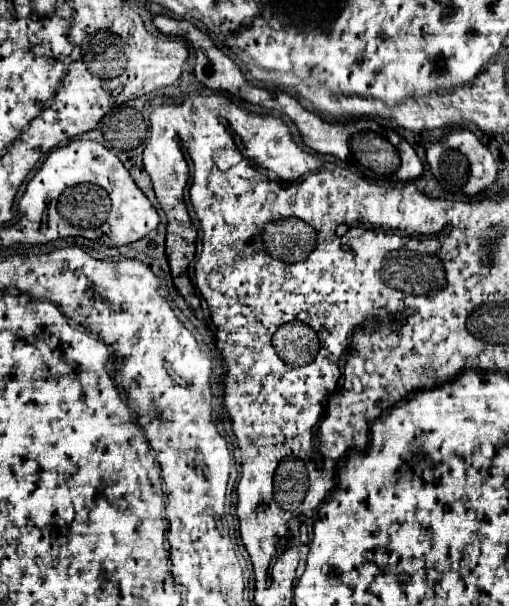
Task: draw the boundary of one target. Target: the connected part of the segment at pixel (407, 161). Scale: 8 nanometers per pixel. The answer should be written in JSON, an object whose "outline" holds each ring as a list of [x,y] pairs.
{"outline":[[[405,138],[399,140],[397,150],[399,150],[399,156],[401,156],[401,166],[397,170],[399,180],[413,180],[413,178],[421,176],[423,174],[423,164],[421,164],[415,150],[409,146],[409,142]]]}

